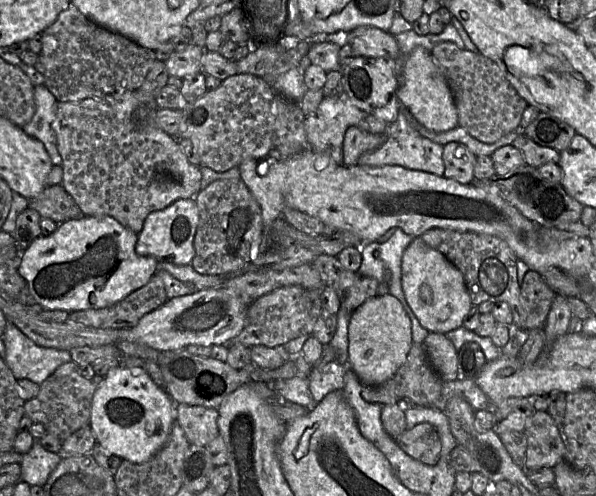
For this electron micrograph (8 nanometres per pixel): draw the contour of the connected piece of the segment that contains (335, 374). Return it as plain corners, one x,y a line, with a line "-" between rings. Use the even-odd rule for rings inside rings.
335,361
322,367
312,368
308,380
313,401
319,403
332,391
342,390
347,369
349,369
348,365
342,365

